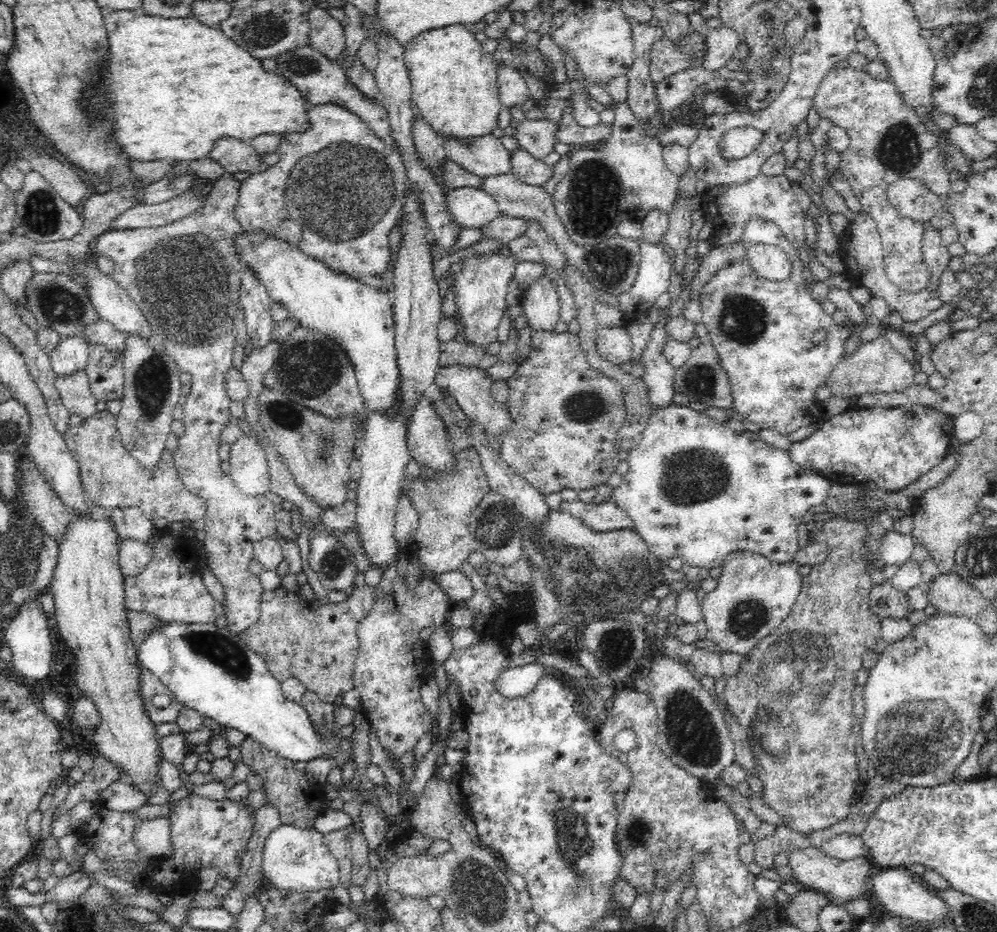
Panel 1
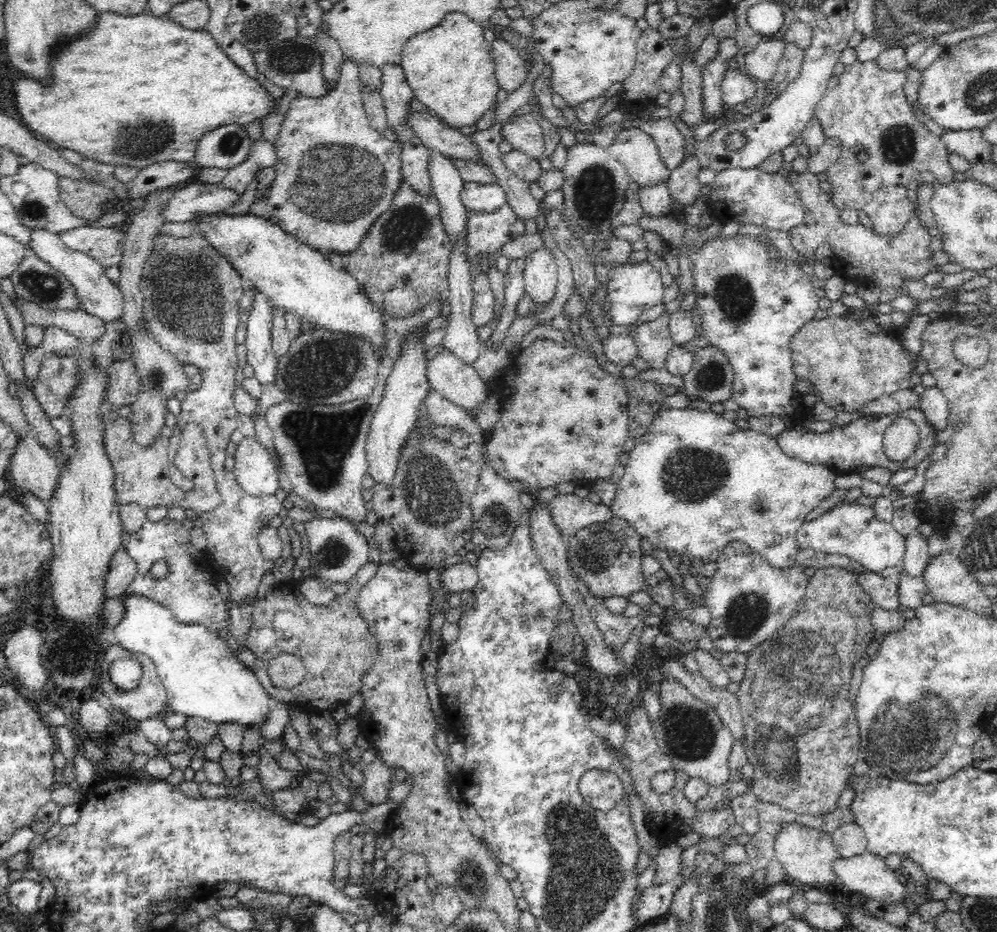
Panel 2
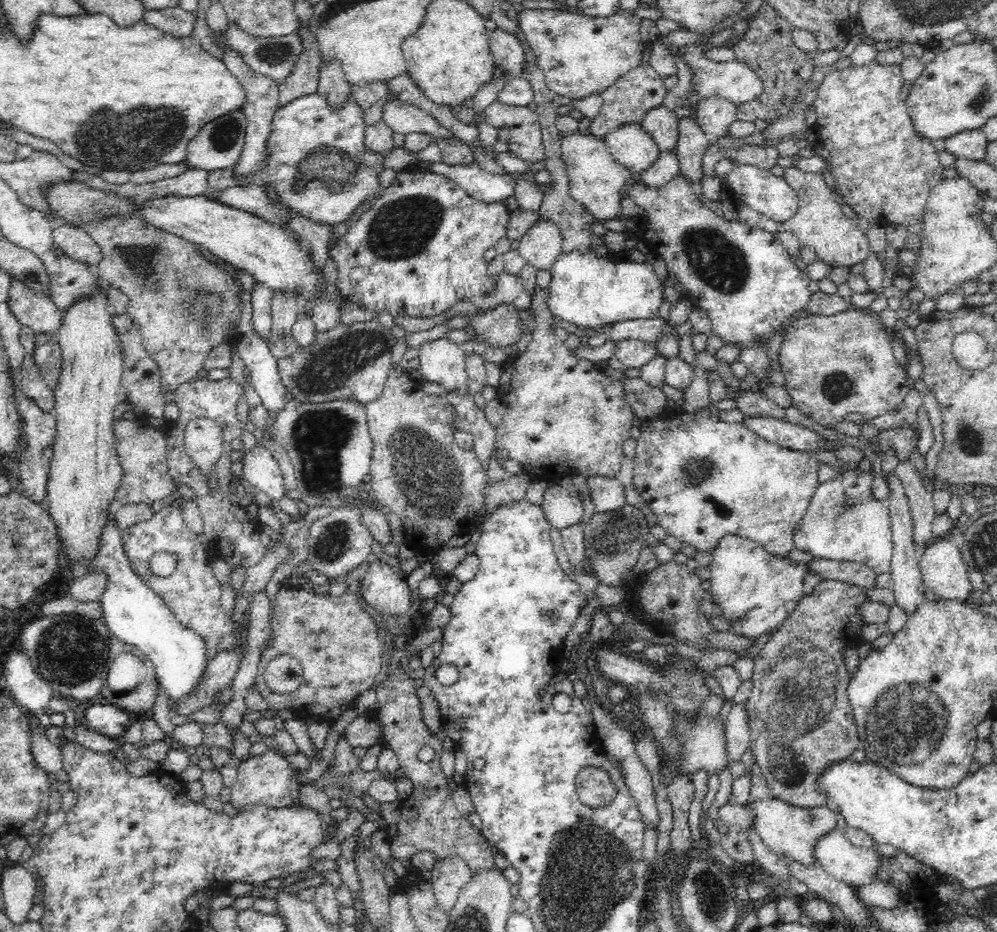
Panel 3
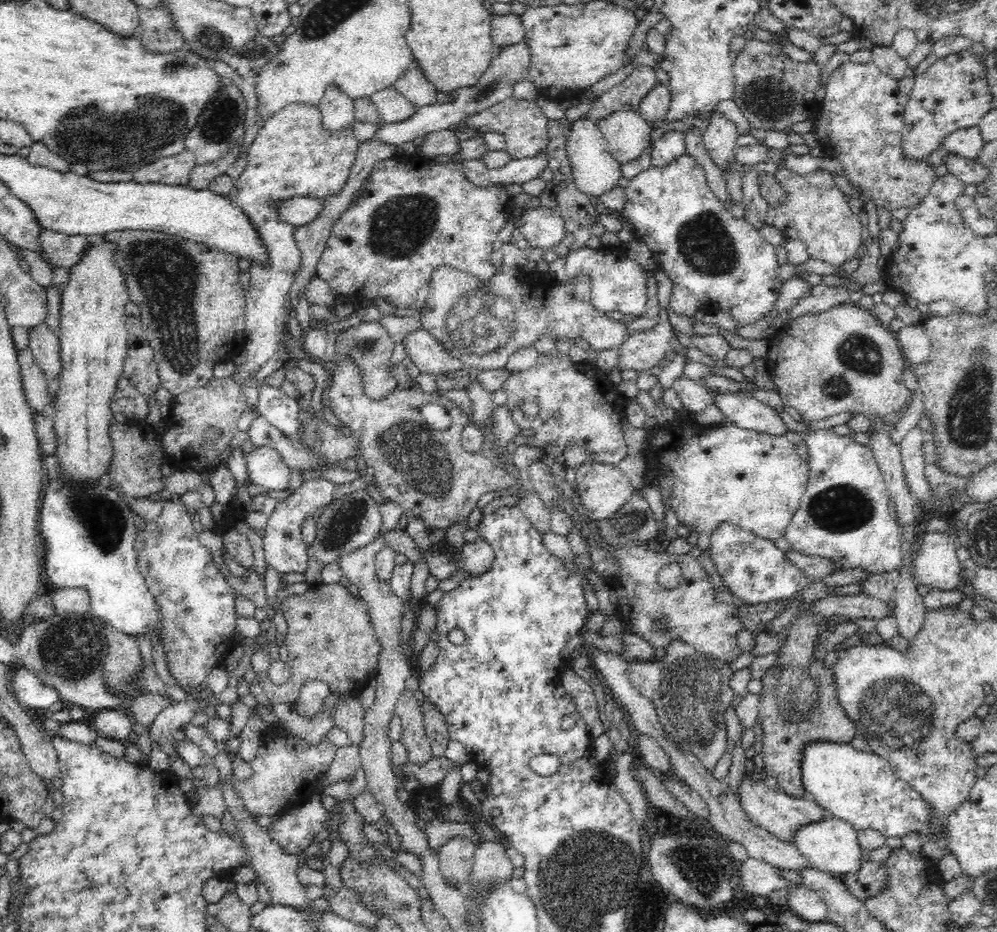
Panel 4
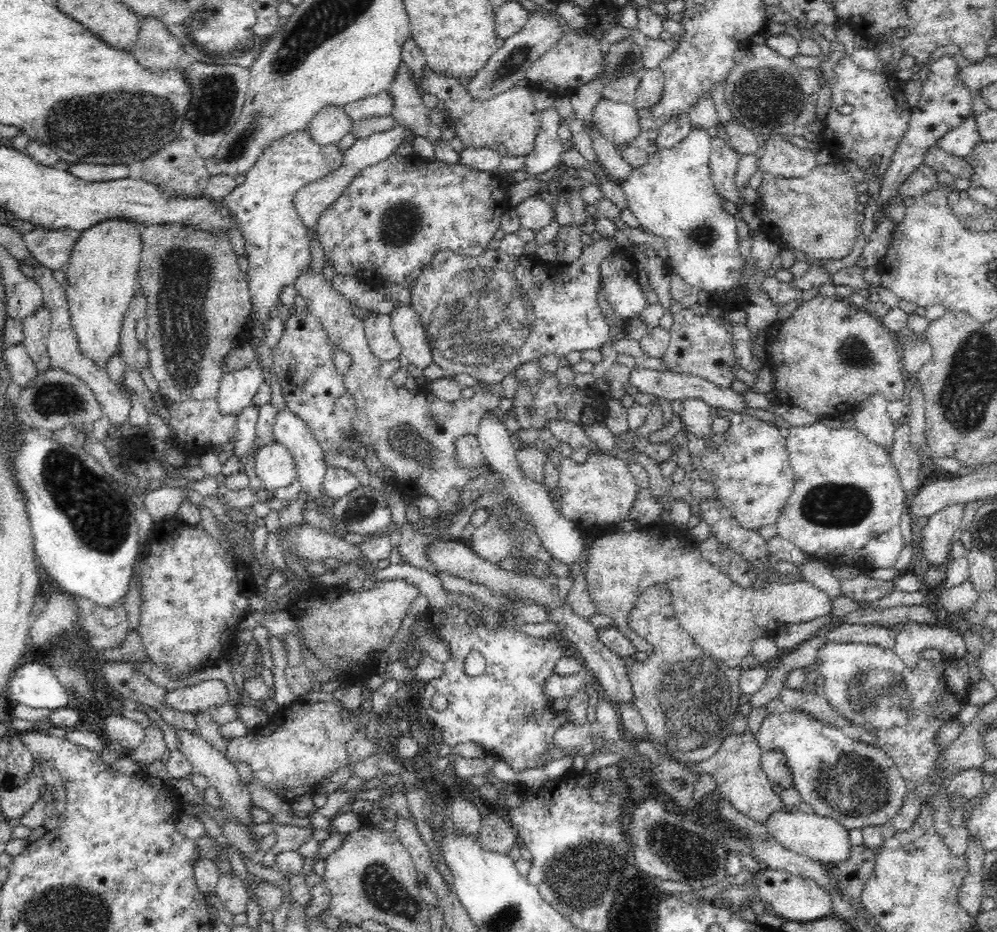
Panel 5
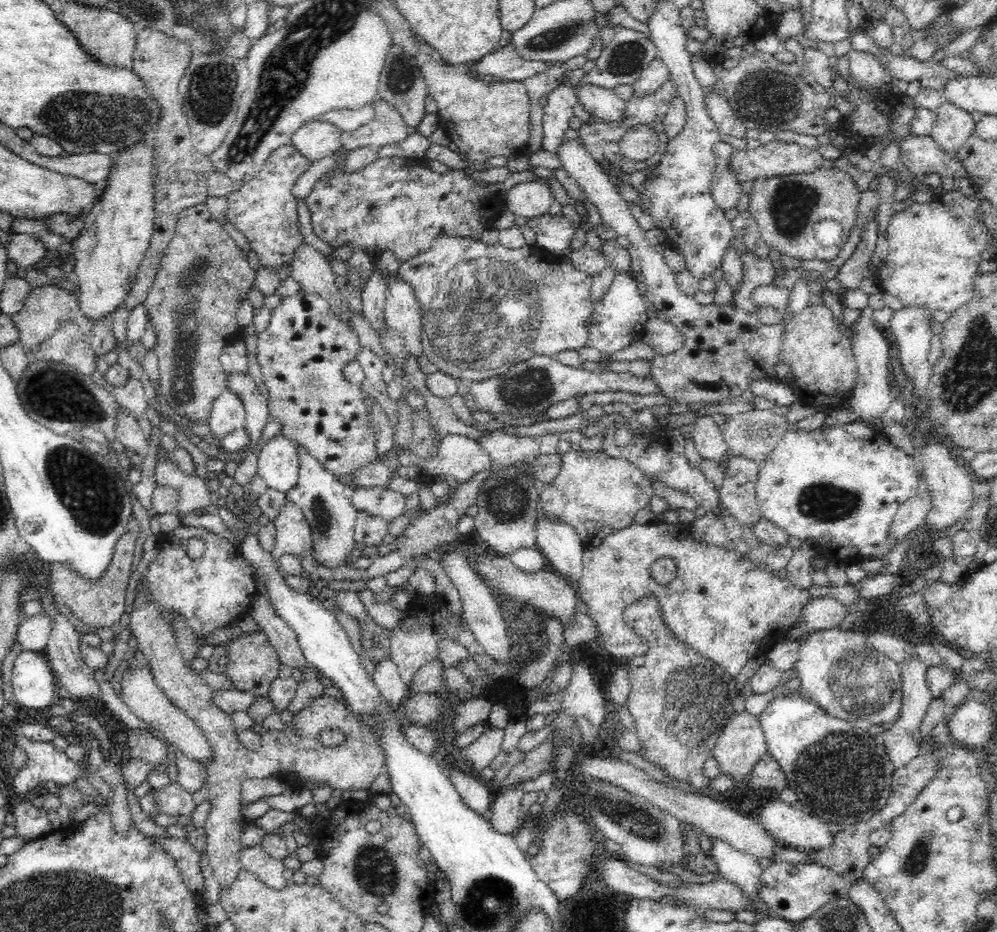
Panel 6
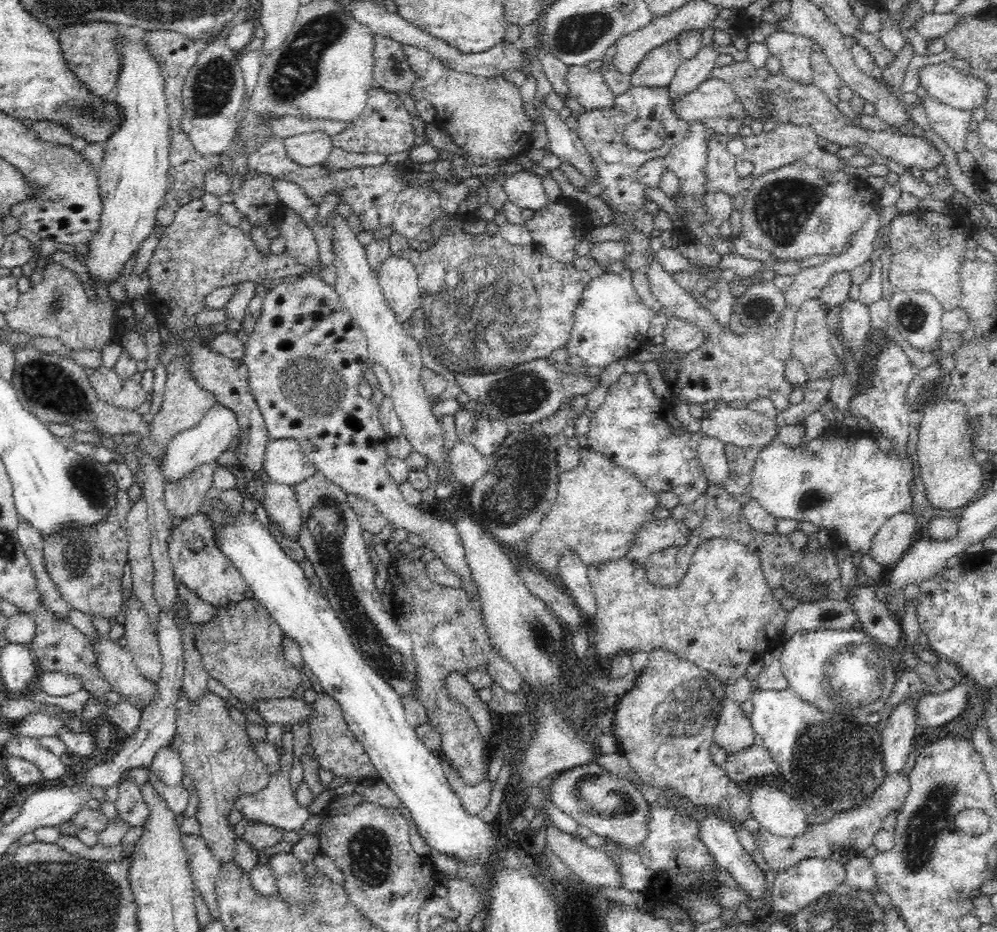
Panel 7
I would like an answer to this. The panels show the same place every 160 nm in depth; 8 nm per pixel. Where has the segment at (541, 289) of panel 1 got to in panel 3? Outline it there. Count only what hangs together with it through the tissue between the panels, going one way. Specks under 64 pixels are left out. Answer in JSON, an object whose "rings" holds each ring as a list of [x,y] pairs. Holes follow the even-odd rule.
{"rings":[[[537,220],[529,231],[519,238],[519,251],[526,263],[538,270],[550,270],[563,253],[560,227],[548,220]]]}

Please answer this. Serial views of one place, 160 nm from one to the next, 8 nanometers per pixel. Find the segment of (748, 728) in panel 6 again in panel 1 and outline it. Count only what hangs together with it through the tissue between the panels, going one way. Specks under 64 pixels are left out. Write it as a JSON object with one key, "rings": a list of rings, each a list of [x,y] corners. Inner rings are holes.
{"rings":[[[820,847],[794,849],[786,853],[786,864],[791,867],[791,880],[806,884],[807,888],[835,898],[838,905],[856,898],[867,898],[870,894],[869,874],[877,868],[867,856],[858,856],[850,860],[840,860],[820,851]]]}

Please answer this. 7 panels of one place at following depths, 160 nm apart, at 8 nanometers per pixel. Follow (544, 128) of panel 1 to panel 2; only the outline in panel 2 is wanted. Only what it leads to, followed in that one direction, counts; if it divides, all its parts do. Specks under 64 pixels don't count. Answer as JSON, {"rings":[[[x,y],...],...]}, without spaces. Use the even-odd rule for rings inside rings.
{"rings":[[[532,113],[522,114],[522,116],[516,115],[500,128],[503,140],[510,142],[514,150],[519,150],[536,161],[544,154],[542,128],[534,120]]]}

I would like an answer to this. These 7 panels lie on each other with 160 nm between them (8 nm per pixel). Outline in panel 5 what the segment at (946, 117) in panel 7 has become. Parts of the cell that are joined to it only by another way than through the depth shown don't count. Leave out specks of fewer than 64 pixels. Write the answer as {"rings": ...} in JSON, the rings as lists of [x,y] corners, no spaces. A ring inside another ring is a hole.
{"rings":[[[975,115],[968,116],[957,128],[952,128],[938,140],[937,146],[948,154],[957,157],[965,157],[972,149],[981,143],[981,137],[977,130]]]}

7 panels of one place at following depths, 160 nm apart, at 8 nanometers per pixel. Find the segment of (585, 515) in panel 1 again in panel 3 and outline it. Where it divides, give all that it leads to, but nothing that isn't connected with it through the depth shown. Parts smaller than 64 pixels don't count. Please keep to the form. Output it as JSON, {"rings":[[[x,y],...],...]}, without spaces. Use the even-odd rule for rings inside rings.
{"rings":[[[557,482],[553,487],[548,487],[545,498],[543,511],[552,528],[560,530],[580,524],[582,501],[578,501],[574,489],[567,482]]]}

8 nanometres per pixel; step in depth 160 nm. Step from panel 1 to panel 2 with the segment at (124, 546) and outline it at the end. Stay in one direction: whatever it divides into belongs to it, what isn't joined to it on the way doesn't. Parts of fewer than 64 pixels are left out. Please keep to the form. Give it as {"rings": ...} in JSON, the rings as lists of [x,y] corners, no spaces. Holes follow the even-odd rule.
{"rings":[[[121,547],[112,556],[106,580],[104,580],[104,593],[106,597],[115,598],[124,596],[138,574],[138,565],[134,563],[134,558],[128,555],[124,547]]]}

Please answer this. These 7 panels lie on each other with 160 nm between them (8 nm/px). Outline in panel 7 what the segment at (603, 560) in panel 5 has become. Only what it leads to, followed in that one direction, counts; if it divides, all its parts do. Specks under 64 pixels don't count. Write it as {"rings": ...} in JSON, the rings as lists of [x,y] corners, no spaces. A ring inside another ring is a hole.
{"rings":[[[671,515],[665,519],[654,519],[642,526],[626,557],[598,567],[587,567],[588,579],[592,583],[597,604],[594,618],[589,620],[589,624],[596,628],[592,631],[592,642],[601,657],[638,651],[649,653],[665,648],[731,686],[738,678],[746,675],[751,662],[766,651],[782,645],[782,632],[788,611],[782,608],[782,602],[774,600],[773,589],[766,583],[759,557],[754,552],[749,552],[745,545],[726,538],[710,538],[698,546],[686,577],[674,586],[660,588],[650,583],[645,570],[649,557],[654,552],[669,547],[677,549],[686,546],[691,540],[691,532],[682,519]]]}

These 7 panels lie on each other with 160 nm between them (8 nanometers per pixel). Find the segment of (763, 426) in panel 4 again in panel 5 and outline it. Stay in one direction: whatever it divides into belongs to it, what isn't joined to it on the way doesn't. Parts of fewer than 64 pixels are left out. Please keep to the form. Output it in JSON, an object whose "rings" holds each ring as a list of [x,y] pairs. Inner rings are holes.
{"rings":[[[632,368],[629,376],[632,386],[636,386],[637,390],[644,394],[654,394],[660,400],[684,400],[686,398],[698,398],[716,408],[723,408],[724,410],[731,410],[732,412],[744,413],[746,410],[746,403],[742,398],[744,393],[738,393],[731,388],[720,388],[717,384],[706,380],[705,378],[698,378],[691,374],[674,374],[673,372],[664,372],[663,370],[652,370],[645,368]]]}

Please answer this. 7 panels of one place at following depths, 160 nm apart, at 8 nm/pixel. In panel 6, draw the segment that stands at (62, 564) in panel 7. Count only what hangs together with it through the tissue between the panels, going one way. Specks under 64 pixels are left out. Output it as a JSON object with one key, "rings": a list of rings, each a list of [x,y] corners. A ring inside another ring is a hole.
{"rings":[[[132,514],[124,538],[120,538],[114,546],[114,554],[112,554],[112,562],[110,562],[108,570],[96,584],[86,581],[84,577],[80,577],[67,566],[52,564],[50,566],[50,583],[55,601],[60,605],[67,606],[74,616],[82,620],[84,624],[108,628],[114,623],[125,621],[125,593],[131,576],[132,560],[134,560],[134,550],[136,550],[139,533],[140,524]]]}

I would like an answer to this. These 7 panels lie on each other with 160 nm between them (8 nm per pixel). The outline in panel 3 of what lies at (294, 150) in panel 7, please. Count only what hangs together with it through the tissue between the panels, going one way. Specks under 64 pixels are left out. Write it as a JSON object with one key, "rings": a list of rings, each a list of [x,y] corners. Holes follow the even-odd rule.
{"rings":[[[338,60],[321,64],[317,94],[324,97],[332,109],[340,109],[347,102],[352,88]]]}

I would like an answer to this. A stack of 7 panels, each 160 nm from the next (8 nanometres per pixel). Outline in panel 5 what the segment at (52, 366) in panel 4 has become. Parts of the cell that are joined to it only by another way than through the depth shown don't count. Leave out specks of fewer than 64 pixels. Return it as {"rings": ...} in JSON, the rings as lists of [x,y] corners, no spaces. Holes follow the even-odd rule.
{"rings":[[[44,304],[35,313],[21,321],[25,333],[22,343],[34,361],[34,366],[40,373],[52,368],[47,353],[47,342],[51,332],[50,309]]]}

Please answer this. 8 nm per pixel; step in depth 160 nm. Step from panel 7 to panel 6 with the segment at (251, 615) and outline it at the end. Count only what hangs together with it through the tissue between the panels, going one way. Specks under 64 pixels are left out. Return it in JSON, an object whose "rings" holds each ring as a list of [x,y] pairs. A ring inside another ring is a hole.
{"rings":[[[262,630],[244,633],[235,639],[228,640],[226,656],[228,656],[228,666],[223,673],[234,683],[233,688],[264,697],[268,695],[272,682],[279,678],[279,668],[283,664],[276,649]]]}

